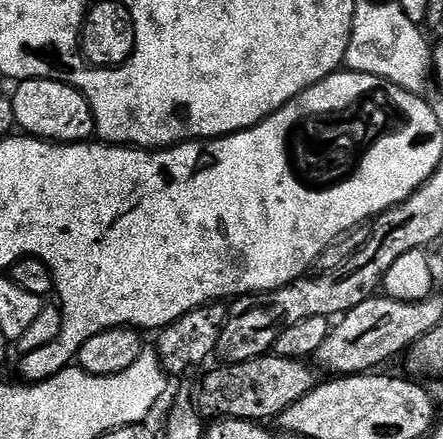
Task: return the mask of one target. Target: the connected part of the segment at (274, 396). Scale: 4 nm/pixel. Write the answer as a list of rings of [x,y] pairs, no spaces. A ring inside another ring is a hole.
[[[273,354],[258,356],[254,360],[245,360],[239,364],[222,364],[215,372],[210,372],[203,378],[202,385],[198,388],[198,396],[196,395],[196,407],[199,413],[206,418],[229,418],[251,422],[273,421],[288,406],[292,406],[292,402],[304,398],[304,394],[308,394],[314,388],[315,369],[313,367],[310,369],[308,365],[309,363],[300,360],[289,360]]]

